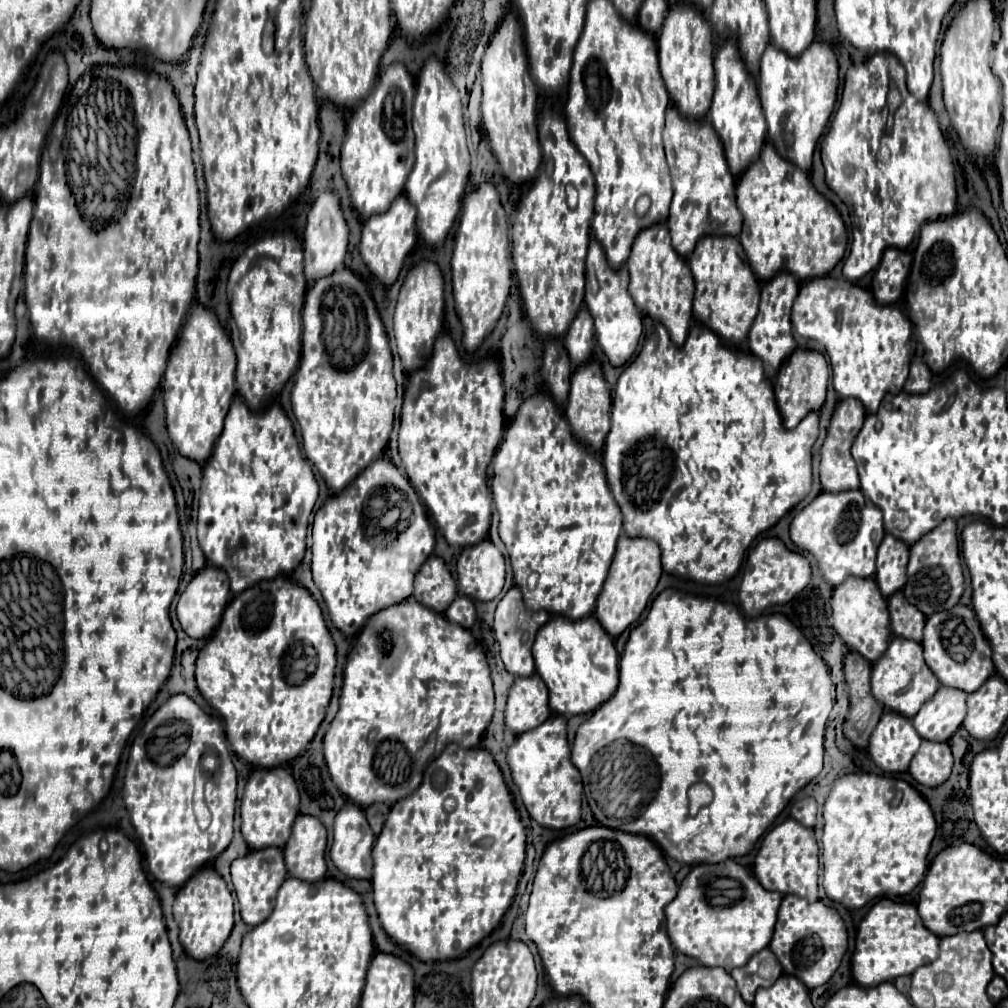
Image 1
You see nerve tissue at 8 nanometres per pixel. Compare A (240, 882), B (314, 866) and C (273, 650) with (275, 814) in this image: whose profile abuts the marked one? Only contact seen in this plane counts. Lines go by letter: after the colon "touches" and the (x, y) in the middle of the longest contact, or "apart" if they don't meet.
A: touches (266, 847)
B: touches (291, 831)
C: touches (269, 768)

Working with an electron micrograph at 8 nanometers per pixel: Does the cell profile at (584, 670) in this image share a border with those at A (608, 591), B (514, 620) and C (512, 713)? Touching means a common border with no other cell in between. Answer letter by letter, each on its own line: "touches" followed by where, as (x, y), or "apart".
A: touches (602, 626)
B: touches (532, 645)
C: touches (547, 689)

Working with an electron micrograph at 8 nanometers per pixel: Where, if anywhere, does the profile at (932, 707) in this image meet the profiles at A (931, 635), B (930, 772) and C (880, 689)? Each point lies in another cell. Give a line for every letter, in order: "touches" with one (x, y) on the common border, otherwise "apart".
A: touches (954, 688)
B: touches (935, 741)
C: touches (924, 703)

